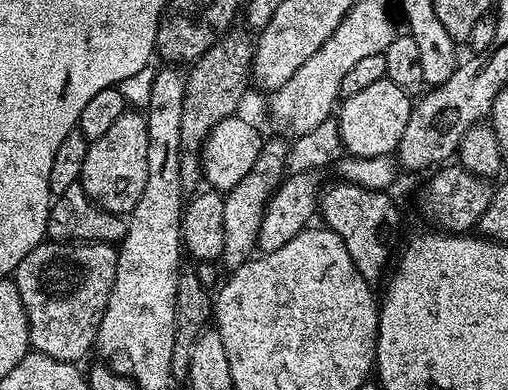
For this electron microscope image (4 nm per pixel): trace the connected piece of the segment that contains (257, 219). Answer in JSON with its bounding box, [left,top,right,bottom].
[221,140,287,271]

